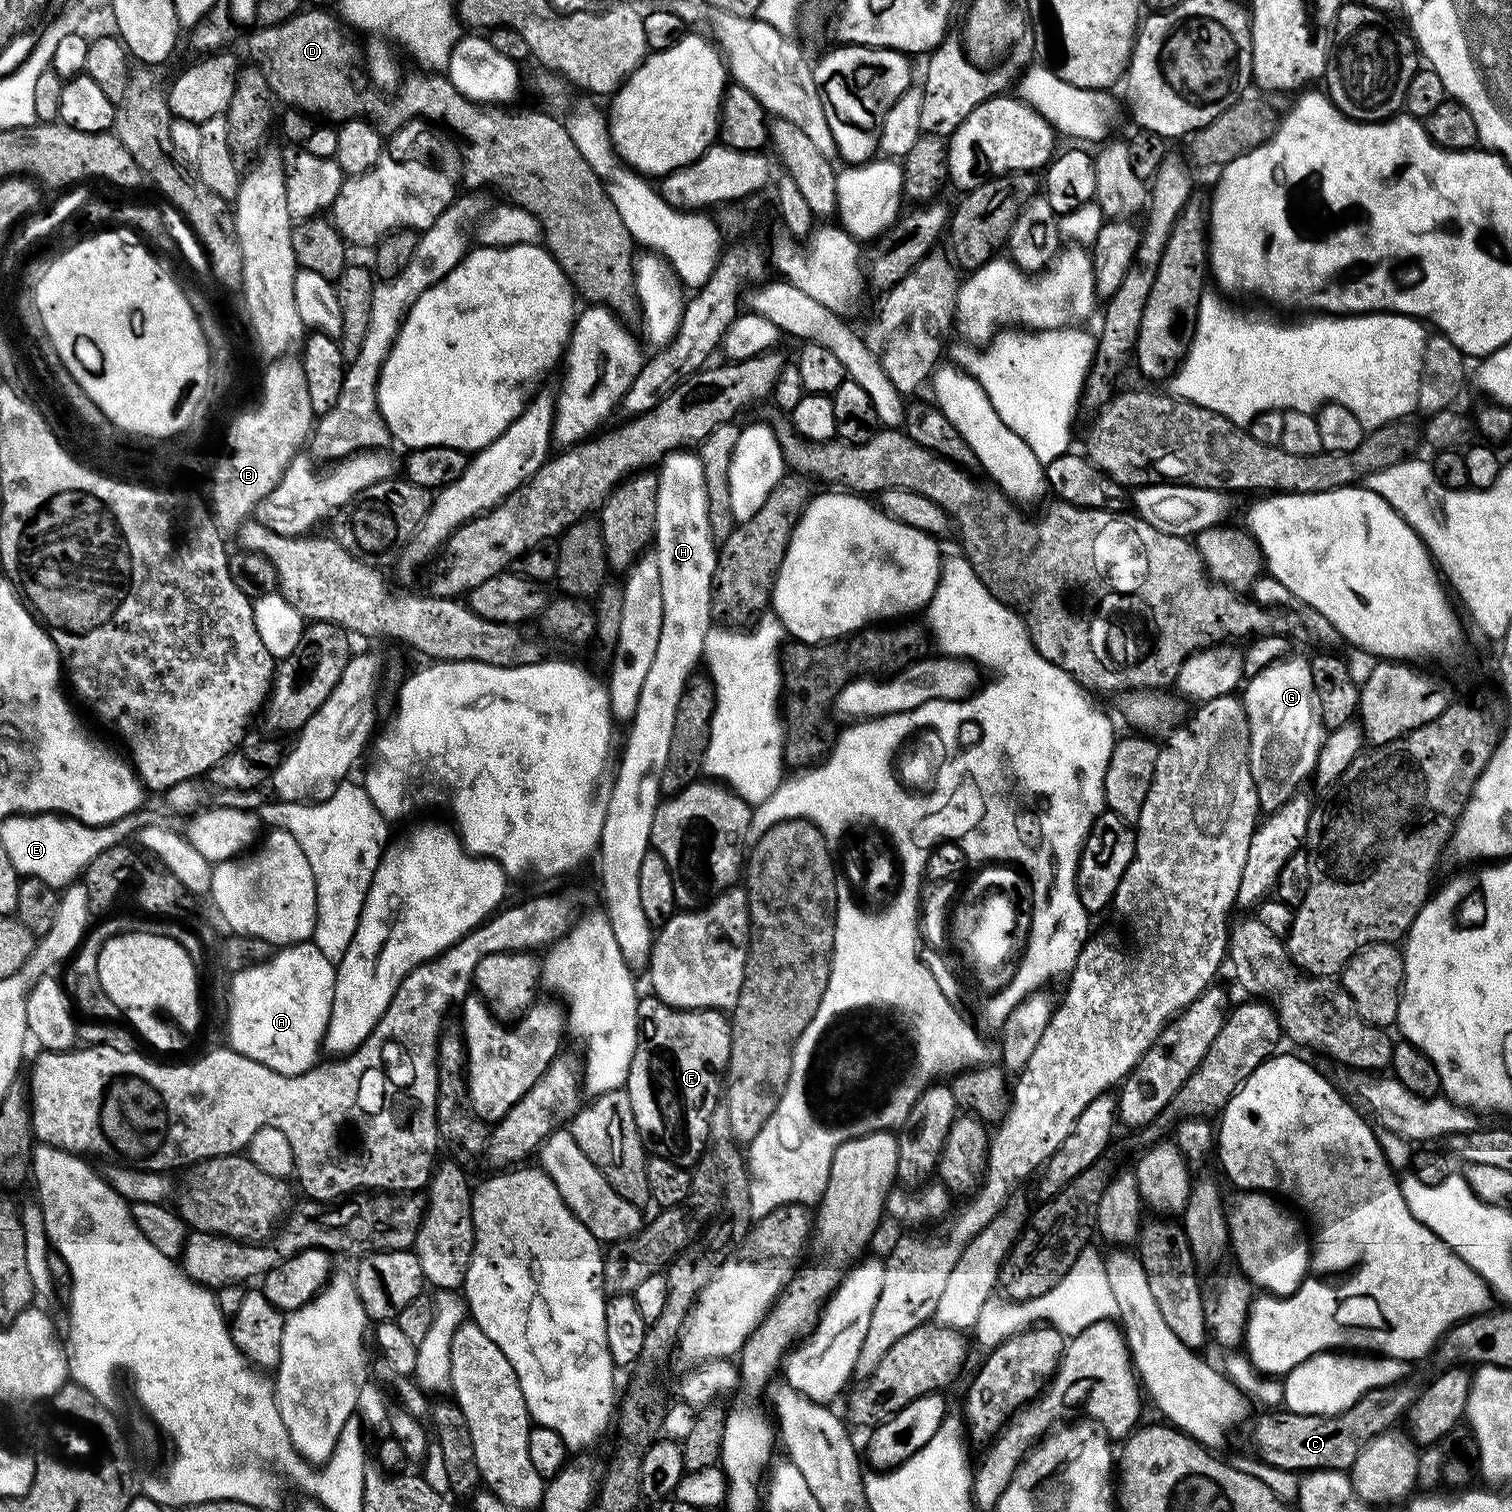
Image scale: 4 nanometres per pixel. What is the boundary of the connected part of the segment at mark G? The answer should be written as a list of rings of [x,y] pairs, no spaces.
[[[1289,655],[1266,665],[1260,673],[1247,677],[1242,699],[1248,719],[1248,761],[1250,774],[1256,783],[1256,793],[1265,813],[1276,812],[1287,800],[1301,791],[1300,783],[1313,775],[1323,745],[1326,729],[1316,711],[1316,687],[1310,678],[1310,666],[1305,657]]]

